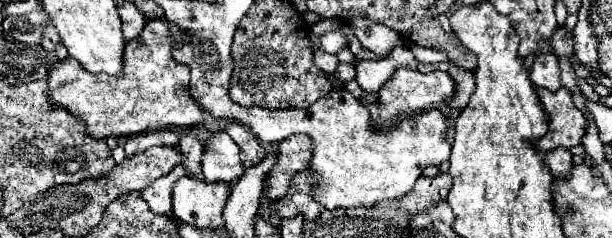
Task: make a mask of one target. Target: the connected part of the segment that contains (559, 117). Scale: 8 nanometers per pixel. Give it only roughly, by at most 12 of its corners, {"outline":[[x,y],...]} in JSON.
{"outline":[[534,88],[548,132],[538,150],[572,148],[584,136],[586,118],[572,94]]}

